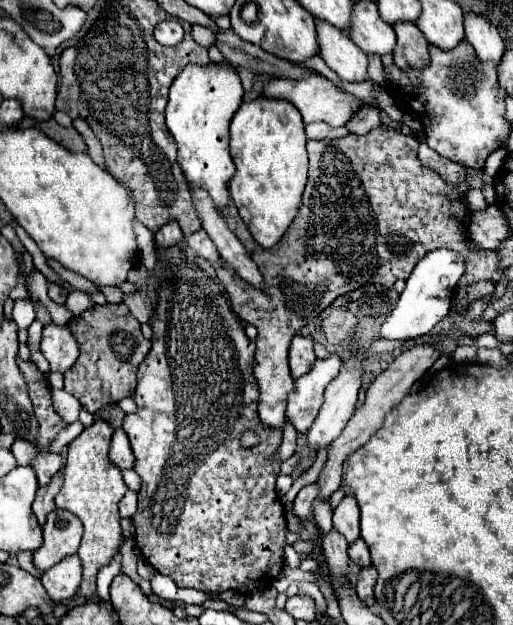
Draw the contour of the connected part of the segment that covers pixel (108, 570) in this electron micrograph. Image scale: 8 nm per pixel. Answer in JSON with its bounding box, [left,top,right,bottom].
[98,552,120,604]

